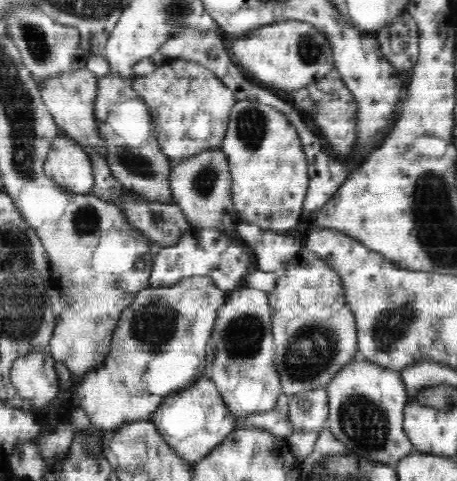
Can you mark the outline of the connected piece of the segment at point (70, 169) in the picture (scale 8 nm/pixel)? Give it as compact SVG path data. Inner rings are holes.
M65 132L52 140L44 171L55 183L75 194L87 194L94 186L93 162L89 152Z

